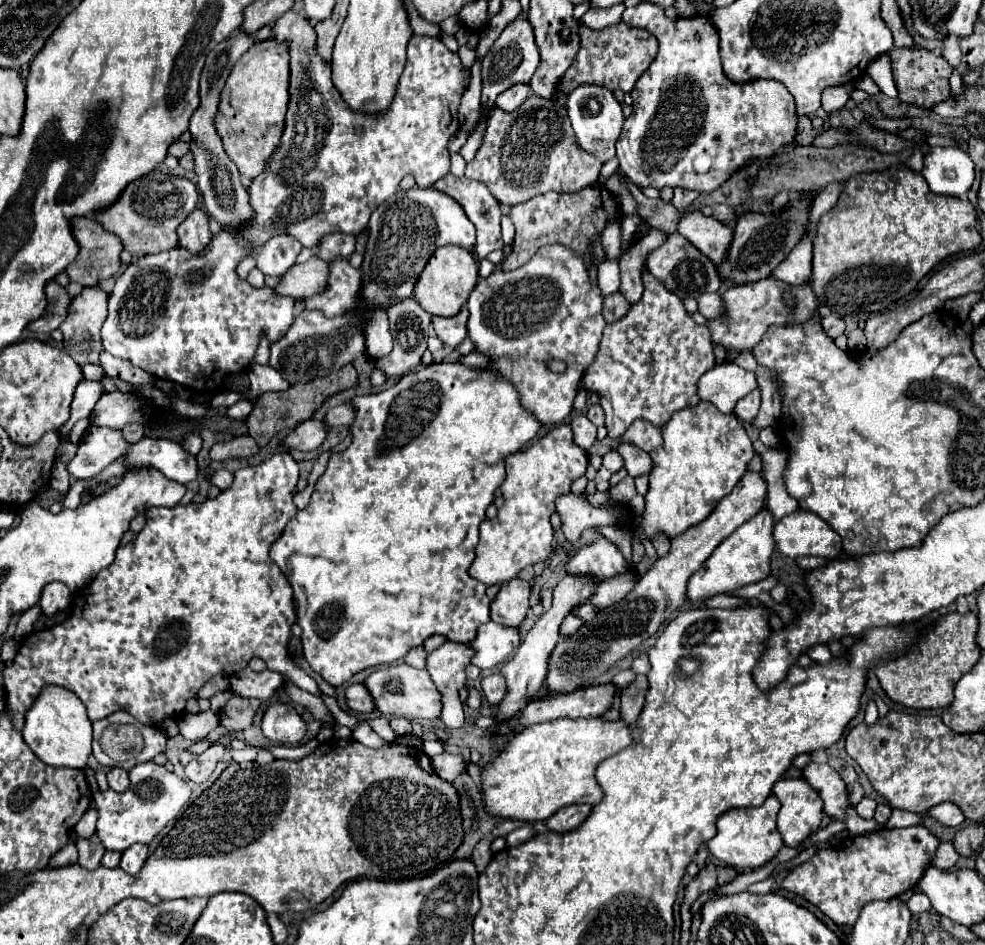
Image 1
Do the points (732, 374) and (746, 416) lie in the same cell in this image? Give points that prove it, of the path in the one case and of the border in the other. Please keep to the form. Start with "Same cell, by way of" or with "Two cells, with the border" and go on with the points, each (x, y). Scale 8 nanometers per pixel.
Two cells, with the border (734, 413), (737, 402), (741, 398), (745, 398), (754, 389), (758, 389)

